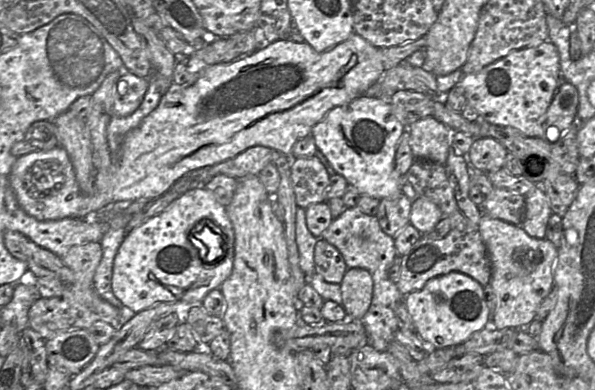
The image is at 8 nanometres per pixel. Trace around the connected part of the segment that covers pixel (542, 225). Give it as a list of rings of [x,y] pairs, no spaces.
[[[537,184],[525,195],[524,220],[521,226],[533,238],[546,238],[546,226],[551,214],[549,199],[541,185]]]

